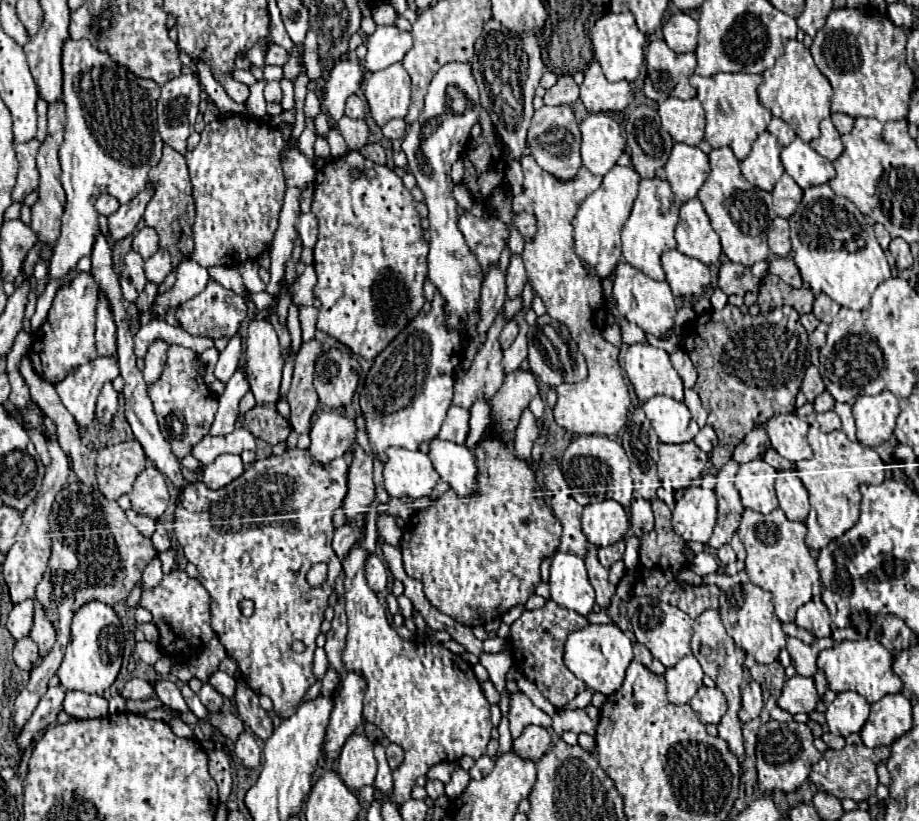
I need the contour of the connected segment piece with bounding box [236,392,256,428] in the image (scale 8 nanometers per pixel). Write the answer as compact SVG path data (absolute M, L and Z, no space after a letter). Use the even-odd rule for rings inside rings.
M250 392L240 400L240 406L238 406L238 418L236 418L236 428L244 426L244 414L246 414L254 404L256 404L256 402L254 402L254 396L252 396Z

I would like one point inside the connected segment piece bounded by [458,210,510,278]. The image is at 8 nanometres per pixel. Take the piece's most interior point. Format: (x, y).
(486, 237)

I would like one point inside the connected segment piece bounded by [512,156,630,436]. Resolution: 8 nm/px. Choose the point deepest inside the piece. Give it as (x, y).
(598, 405)

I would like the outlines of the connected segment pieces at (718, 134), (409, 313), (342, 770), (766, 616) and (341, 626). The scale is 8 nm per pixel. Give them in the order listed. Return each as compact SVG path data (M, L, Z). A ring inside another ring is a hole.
M718 72L714 76L704 78L694 74L690 76L690 84L696 86L698 100L706 110L706 140L710 142L710 146L712 148L730 146L736 158L744 160L756 136L764 132L772 120L772 112L760 104L756 94L756 88L762 84L762 76L746 72L736 72L736 74Z
M348 152L342 158L332 158L316 172L314 180L312 212L318 218L318 242L314 246L314 268L318 284L314 296L322 306L318 312L318 330L330 334L354 354L374 360L386 344L422 310L424 294L422 284L428 272L426 256L428 242L422 238L420 216L414 208L414 198L402 180L388 168L374 164L360 156L360 152ZM358 170L360 176L352 176ZM374 170L376 176L368 178L366 172Z
M352 734L342 746L338 758L338 776L350 790L360 790L362 786L374 784L376 758L372 748L374 744L362 734Z
M740 570L734 576L716 572L716 574L710 574L708 578L704 578L702 582L716 584L720 588L722 624L724 624L728 636L732 636L732 640L736 642L736 646L742 648L744 652L752 654L756 658L756 662L760 662L760 664L774 662L778 658L778 652L786 646L786 634L782 630L782 622L774 614L770 592L752 584L744 570Z
M340 598L336 604L334 604L334 620L332 620L332 628L330 632L326 634L326 656L330 660L330 666L334 670L338 670L340 674L344 672L344 666L342 666L342 660L340 660L340 654L344 650L344 644L346 644L346 612L344 612L344 598Z

